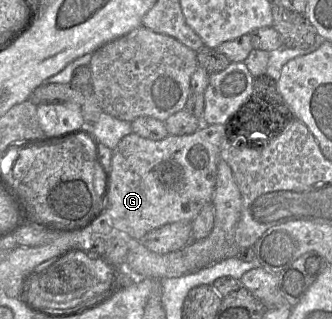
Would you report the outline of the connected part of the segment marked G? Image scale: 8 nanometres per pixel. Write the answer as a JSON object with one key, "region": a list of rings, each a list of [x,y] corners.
{"region":[[[202,125],[196,132],[190,135],[175,136],[169,135],[159,141],[149,140],[138,136],[135,133],[131,133],[123,137],[111,153],[111,187],[109,195],[109,212],[108,216],[110,223],[114,230],[118,230],[128,234],[131,238],[140,241],[142,237],[148,232],[162,227],[166,224],[175,222],[191,222],[201,211],[201,209],[211,204],[212,196],[214,193],[216,178],[217,178],[217,166],[220,159],[224,158],[224,148],[226,146],[226,139],[223,136],[224,125]]]}

